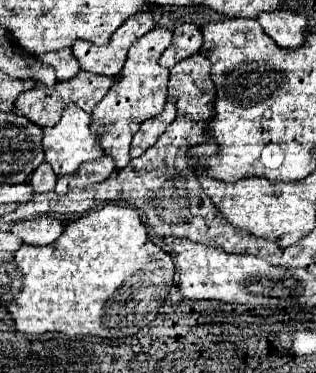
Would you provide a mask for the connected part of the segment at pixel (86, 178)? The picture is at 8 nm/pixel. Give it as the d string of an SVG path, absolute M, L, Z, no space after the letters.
M105 154L99 160L81 164L75 174L59 176L55 190L57 190L57 194L67 194L71 188L85 188L85 186L103 182L111 176L113 176L113 158L109 158L109 154Z

